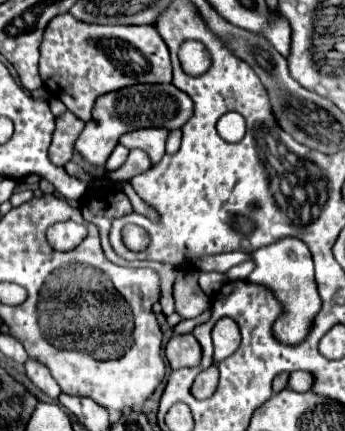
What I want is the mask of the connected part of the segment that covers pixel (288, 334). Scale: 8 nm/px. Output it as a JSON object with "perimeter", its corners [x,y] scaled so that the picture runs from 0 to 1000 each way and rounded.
{"perimeter":[[[817,552],[783,571],[725,585],[725,594],[742,608],[742,622],[719,640],[719,654],[771,664],[817,710],[817,729],[794,747],[794,766],[788,766],[794,784],[841,803],[870,798],[893,780],[910,738],[933,715],[933,696],[922,687],[916,654],[910,654],[904,589],[893,571],[870,552]]]}

